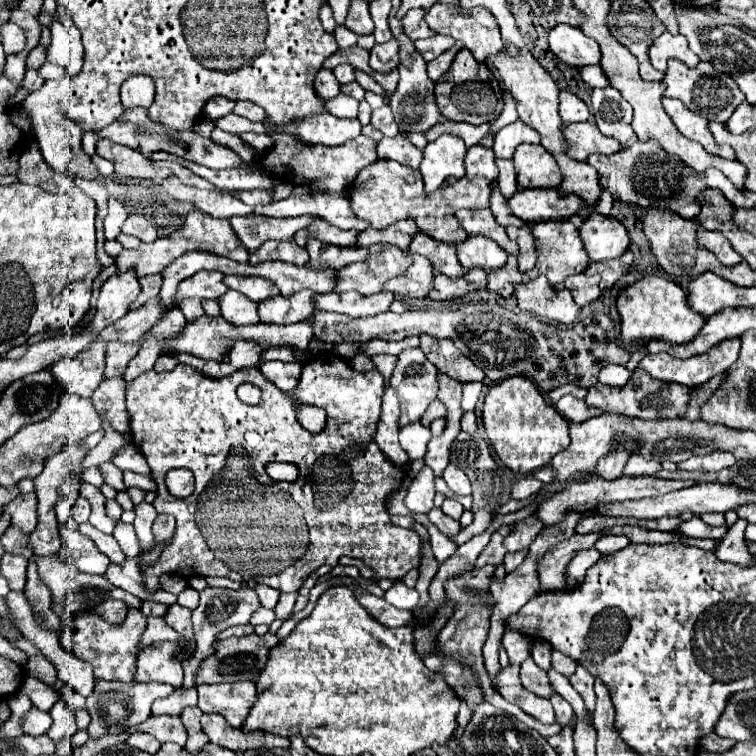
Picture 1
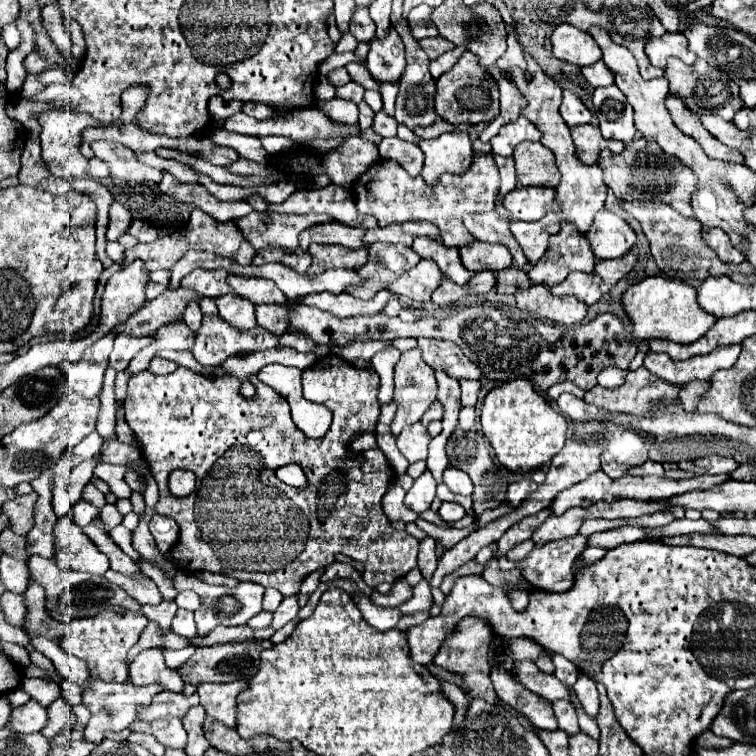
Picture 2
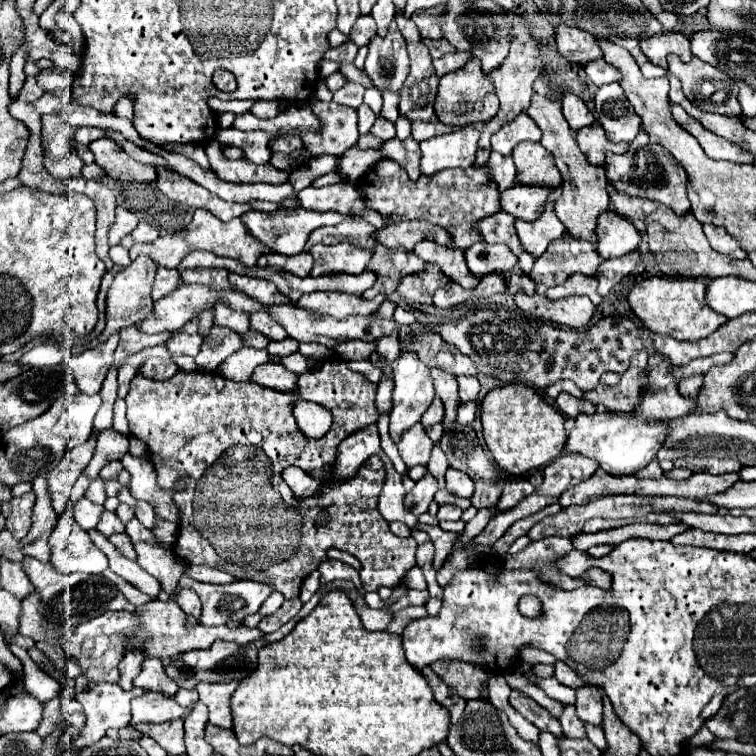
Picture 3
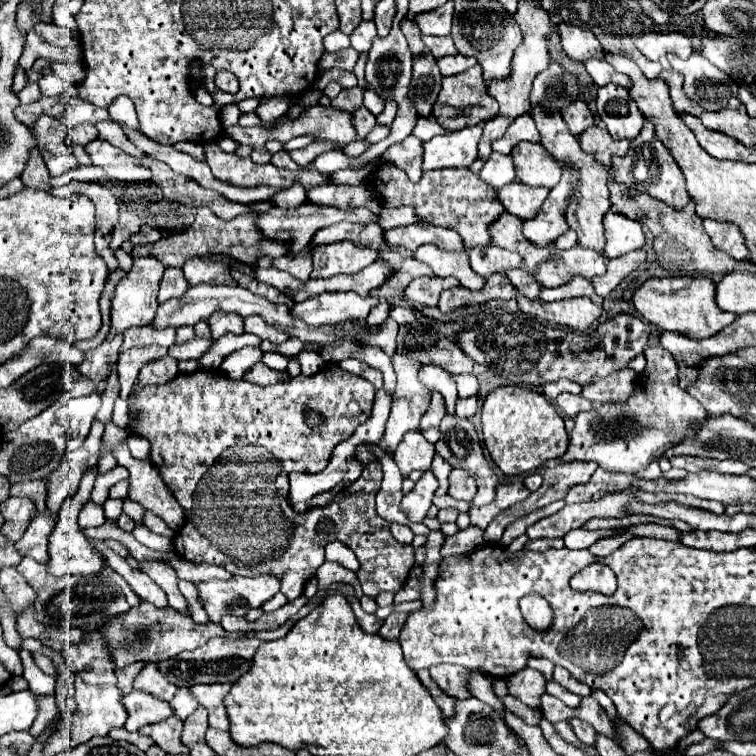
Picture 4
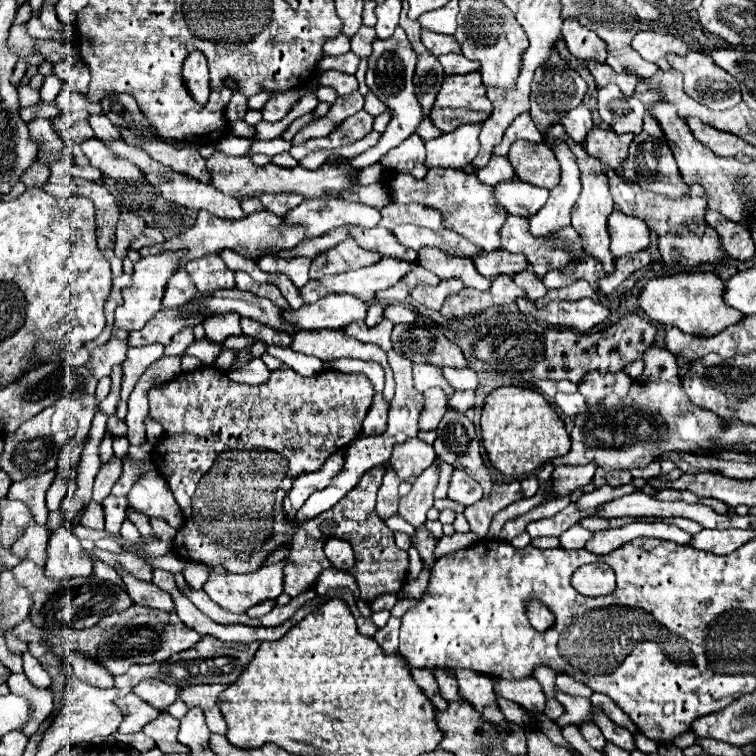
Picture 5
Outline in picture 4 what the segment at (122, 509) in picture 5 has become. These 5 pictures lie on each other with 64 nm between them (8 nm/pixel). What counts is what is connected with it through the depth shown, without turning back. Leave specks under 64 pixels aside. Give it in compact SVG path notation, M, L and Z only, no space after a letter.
M108 498L104 502L104 512L106 512L106 518L108 520L118 520L120 512L122 512L122 500L114 500L114 498Z

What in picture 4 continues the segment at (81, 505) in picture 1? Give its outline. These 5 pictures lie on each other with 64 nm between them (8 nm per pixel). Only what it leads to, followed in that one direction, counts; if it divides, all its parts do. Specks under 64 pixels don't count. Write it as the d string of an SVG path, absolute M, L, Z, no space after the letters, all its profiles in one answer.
M90 500L82 506L82 510L80 510L80 516L78 516L78 518L80 518L80 526L82 526L82 528L100 526L100 524L106 520L102 506L98 506L98 504L90 502Z

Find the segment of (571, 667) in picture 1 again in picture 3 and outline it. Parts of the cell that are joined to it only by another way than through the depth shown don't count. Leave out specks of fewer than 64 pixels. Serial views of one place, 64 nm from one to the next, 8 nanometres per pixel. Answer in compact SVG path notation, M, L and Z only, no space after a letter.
M556 660L554 676L558 682L562 682L564 686L570 686L570 688L580 688L582 686L582 678L562 660Z

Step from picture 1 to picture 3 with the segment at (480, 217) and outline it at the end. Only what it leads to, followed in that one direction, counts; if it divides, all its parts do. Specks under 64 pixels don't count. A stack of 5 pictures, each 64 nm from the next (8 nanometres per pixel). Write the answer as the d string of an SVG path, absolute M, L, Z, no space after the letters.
M496 212L494 216L488 216L486 220L478 220L474 224L474 228L482 234L484 242L488 244L506 244L518 258L518 266L522 272L530 272L534 256L530 256L522 244L518 242L518 236L514 232L514 216L506 214L506 212Z

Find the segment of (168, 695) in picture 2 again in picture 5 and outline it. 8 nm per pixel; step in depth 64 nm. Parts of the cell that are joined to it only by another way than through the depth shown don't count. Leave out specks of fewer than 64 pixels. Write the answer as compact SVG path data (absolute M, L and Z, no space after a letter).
M128 694L124 698L116 698L116 706L124 714L124 722L118 728L124 734L132 734L132 732L142 730L148 722L156 720L162 714L158 708L146 704L146 700L138 698L136 694Z

